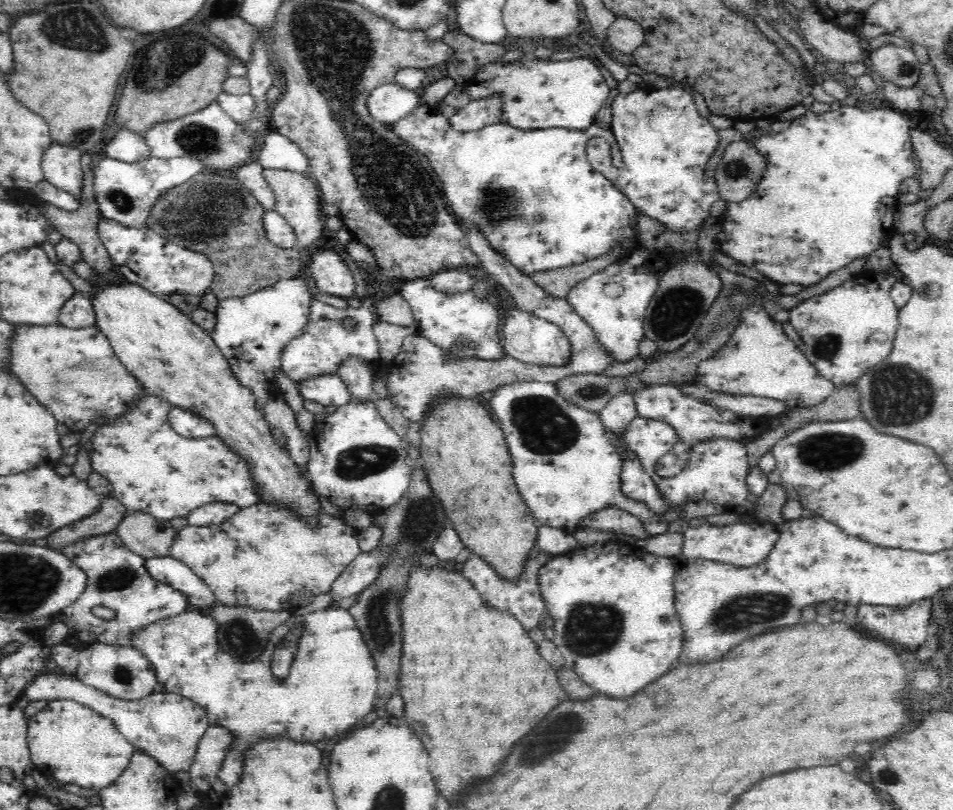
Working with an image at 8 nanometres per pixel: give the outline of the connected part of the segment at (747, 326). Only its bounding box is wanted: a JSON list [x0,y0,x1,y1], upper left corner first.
[694,306,835,417]

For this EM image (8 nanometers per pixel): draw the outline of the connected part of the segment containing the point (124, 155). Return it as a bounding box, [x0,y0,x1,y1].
[106,129,151,163]

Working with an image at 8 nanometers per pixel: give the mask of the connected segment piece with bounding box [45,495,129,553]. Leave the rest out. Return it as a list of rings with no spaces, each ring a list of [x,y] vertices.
[[[105,496],[101,502],[102,508],[98,514],[73,522],[68,526],[59,528],[46,539],[46,547],[63,552],[63,548],[77,545],[78,541],[116,532],[117,526],[129,513],[123,504],[114,496]]]

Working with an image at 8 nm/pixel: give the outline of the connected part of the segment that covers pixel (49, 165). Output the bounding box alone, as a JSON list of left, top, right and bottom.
[42,142,84,201]

